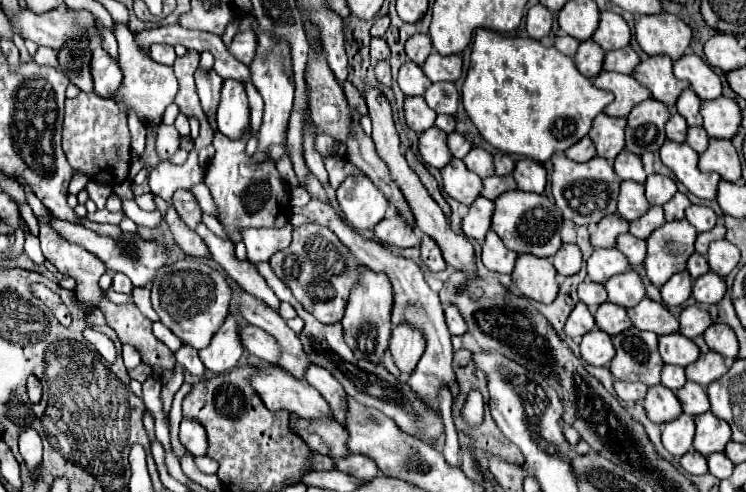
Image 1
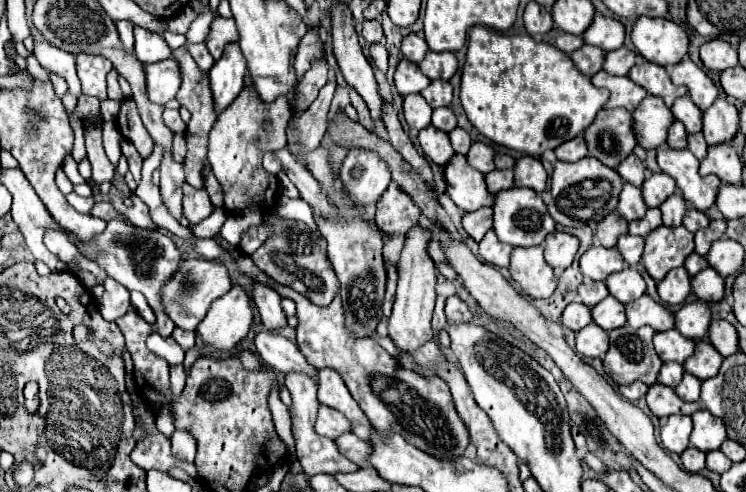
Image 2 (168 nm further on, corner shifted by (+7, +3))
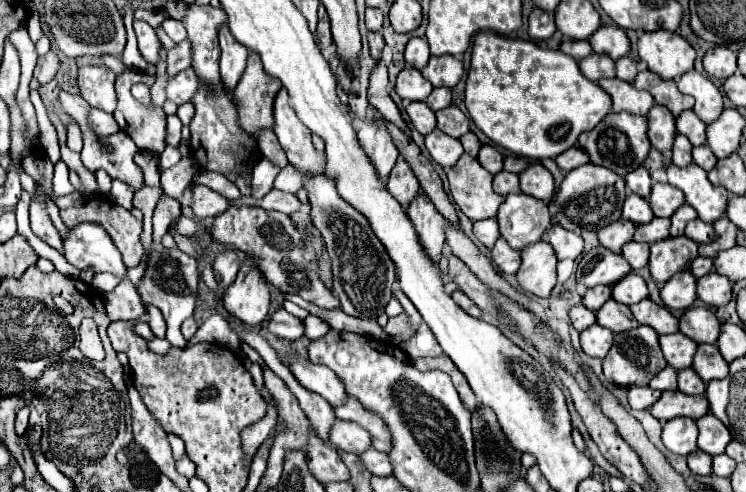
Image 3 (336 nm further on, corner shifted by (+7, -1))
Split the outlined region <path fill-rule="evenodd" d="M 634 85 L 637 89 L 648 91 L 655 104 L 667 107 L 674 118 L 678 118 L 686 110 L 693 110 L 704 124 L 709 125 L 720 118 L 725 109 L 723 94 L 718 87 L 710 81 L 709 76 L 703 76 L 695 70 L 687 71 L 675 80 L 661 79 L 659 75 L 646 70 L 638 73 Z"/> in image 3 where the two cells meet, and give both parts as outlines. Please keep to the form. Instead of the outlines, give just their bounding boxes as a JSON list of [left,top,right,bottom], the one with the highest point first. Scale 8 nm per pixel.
[[634,70,695,118],[675,70,725,125]]

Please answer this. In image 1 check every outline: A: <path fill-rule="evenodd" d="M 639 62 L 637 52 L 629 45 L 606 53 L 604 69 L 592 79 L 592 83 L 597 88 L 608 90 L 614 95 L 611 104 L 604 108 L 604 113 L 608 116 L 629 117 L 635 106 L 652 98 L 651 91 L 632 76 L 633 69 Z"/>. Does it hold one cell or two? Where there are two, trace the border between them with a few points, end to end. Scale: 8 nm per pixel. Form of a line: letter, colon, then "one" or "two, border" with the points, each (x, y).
A: two, border (603, 69), (617, 71), (631, 75)

